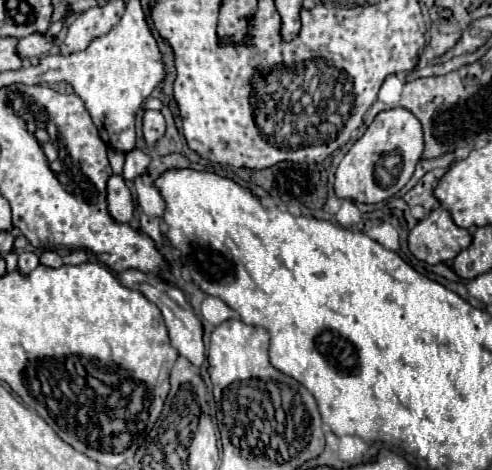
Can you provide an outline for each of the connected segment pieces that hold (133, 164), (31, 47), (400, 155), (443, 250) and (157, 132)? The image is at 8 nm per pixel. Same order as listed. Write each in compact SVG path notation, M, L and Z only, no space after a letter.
M131 150L131 152L127 152L123 178L125 180L135 180L137 176L141 176L147 170L147 166L149 166L149 156L143 154L141 150Z
M31 34L27 38L21 38L19 40L19 46L17 46L17 52L21 58L29 60L29 58L39 58L39 56L45 56L51 48L53 48L55 40L49 36L49 34Z
M405 108L381 112L367 132L351 146L335 172L335 194L343 200L379 204L395 196L413 176L423 154L423 132L419 120Z
M443 208L431 210L431 214L423 220L417 222L417 226L409 232L409 250L417 260L423 260L427 264L441 264L447 260L453 260L463 248L471 244L471 234L463 228L459 228L453 220L451 214Z
M145 110L145 116L143 116L143 136L145 136L145 142L149 148L155 146L155 142L165 134L165 118L161 112L151 112L151 110Z

